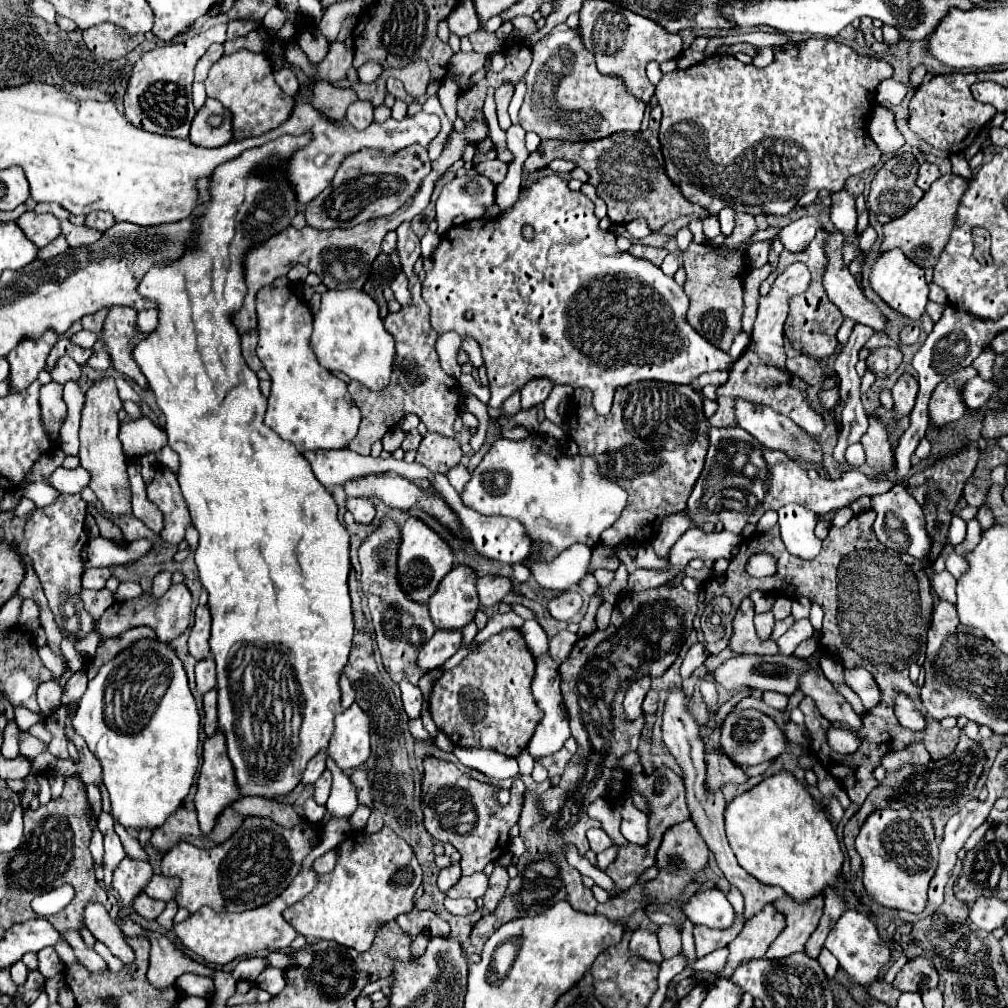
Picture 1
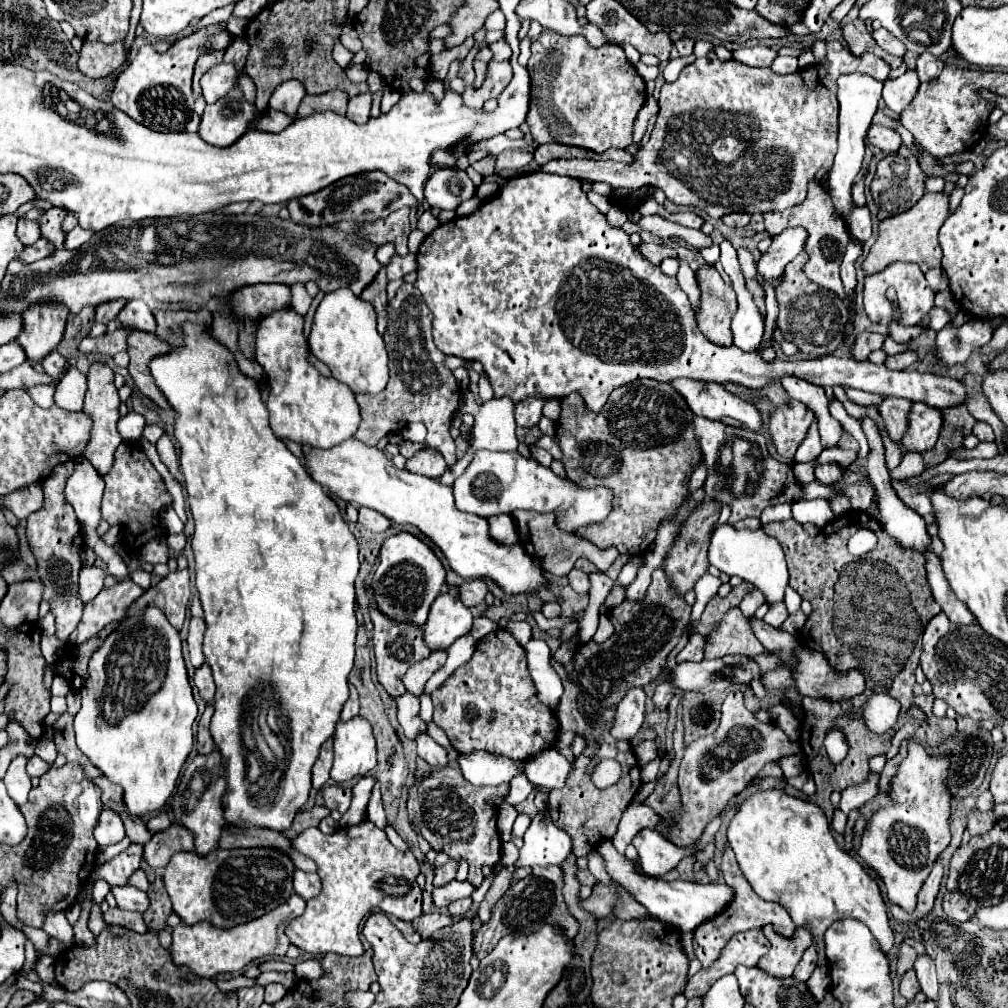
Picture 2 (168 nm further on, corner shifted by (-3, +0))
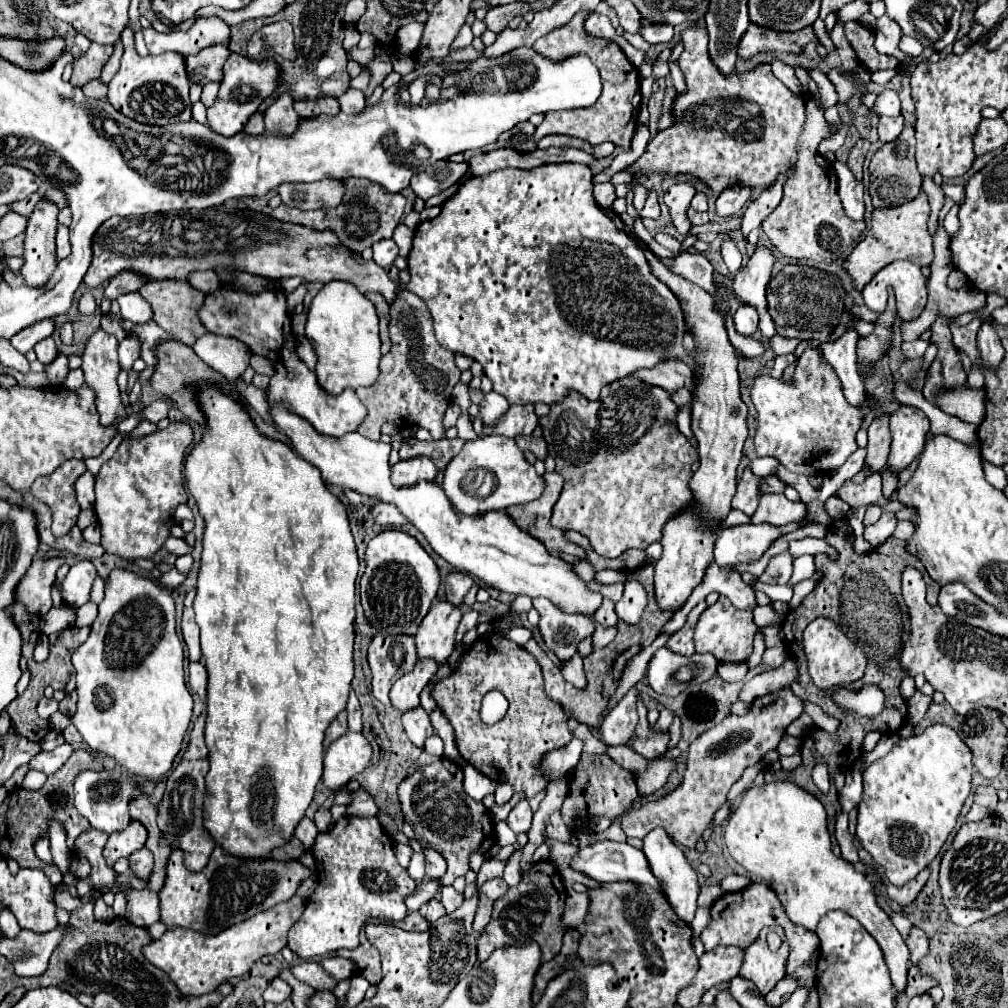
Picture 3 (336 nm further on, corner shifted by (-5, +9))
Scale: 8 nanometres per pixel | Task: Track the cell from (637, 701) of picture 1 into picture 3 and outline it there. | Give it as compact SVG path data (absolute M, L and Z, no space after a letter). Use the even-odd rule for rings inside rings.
M633 686L619 702L617 706L605 716L601 734L603 742L617 746L617 744L627 744L631 734L635 732L637 726L637 700L639 700L639 690Z

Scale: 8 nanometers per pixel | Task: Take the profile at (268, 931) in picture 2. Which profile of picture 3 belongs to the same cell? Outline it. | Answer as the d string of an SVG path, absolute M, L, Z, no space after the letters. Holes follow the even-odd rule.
M293 896L287 902L273 906L245 922L229 926L227 930L205 936L201 932L193 932L189 928L169 928L159 940L153 940L143 948L145 958L161 968L175 982L183 996L199 996L213 992L219 984L233 976L241 976L249 972L255 960L267 954L277 954L287 946L287 932L295 924L295 920L303 914L305 900L301 896Z

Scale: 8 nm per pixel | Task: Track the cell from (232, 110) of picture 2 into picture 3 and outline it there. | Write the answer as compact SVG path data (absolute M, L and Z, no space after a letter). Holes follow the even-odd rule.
M231 52L229 60L223 66L225 78L219 88L219 96L215 104L207 110L207 124L213 132L221 136L233 136L239 134L245 128L245 122L253 112L257 112L259 104L273 94L277 82L279 82L279 64L275 60L251 60L247 56Z

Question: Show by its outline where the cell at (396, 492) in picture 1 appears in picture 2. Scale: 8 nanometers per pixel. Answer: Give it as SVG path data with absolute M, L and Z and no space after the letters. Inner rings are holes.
M349 437L331 449L315 449L311 445L303 445L303 451L309 475L323 489L347 503L353 503L355 507L375 509L395 523L415 525L441 549L449 567L457 575L469 579L491 579L507 595L533 595L541 587L549 587L549 581L533 563L533 559L527 557L521 545L497 543L491 537L489 525L483 517L455 509L451 487L441 485L435 479L397 469L385 451L363 445L355 437Z

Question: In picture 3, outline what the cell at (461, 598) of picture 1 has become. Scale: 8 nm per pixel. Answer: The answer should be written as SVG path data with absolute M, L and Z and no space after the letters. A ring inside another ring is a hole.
M435 600L415 634L417 656L433 658L439 664L447 662L455 650L455 634L461 618L463 612L459 606L449 604L447 600Z

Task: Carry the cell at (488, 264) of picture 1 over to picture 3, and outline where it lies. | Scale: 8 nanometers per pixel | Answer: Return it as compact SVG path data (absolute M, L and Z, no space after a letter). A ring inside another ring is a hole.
M545 164L531 170L499 170L487 176L473 176L467 184L461 184L457 194L447 200L441 208L441 214L433 220L421 222L415 230L413 248L409 252L409 274L411 280L407 288L421 296L433 316L437 342L455 352L465 354L481 362L485 374L493 382L493 390L503 394L509 404L527 404L527 402L559 402L567 390L577 390L589 400L599 398L599 390L605 384L621 380L641 368L653 368L665 360L685 360L695 358L695 352L687 352L683 346L683 336L687 332L685 314L681 312L681 302L671 292L667 284L653 276L649 262L645 260L645 250L635 236L625 234L613 224L613 218L607 216L593 198L593 174L589 166L581 164Z

